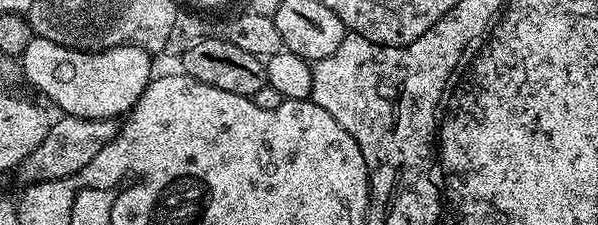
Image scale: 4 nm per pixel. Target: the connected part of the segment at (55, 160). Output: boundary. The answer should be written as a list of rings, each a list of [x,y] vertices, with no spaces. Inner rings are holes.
[[[62,115],[60,119],[58,124],[57,121],[50,123],[43,142],[39,142],[39,146],[35,146],[35,150],[31,150],[31,154],[27,154],[27,158],[23,158],[19,165],[19,173],[21,172],[25,182],[62,180],[83,170],[83,166],[87,166],[87,162],[91,162],[91,158],[95,158],[95,154],[99,154],[99,150],[103,150],[107,142],[115,139],[119,127],[118,121],[113,118],[100,120]]]

